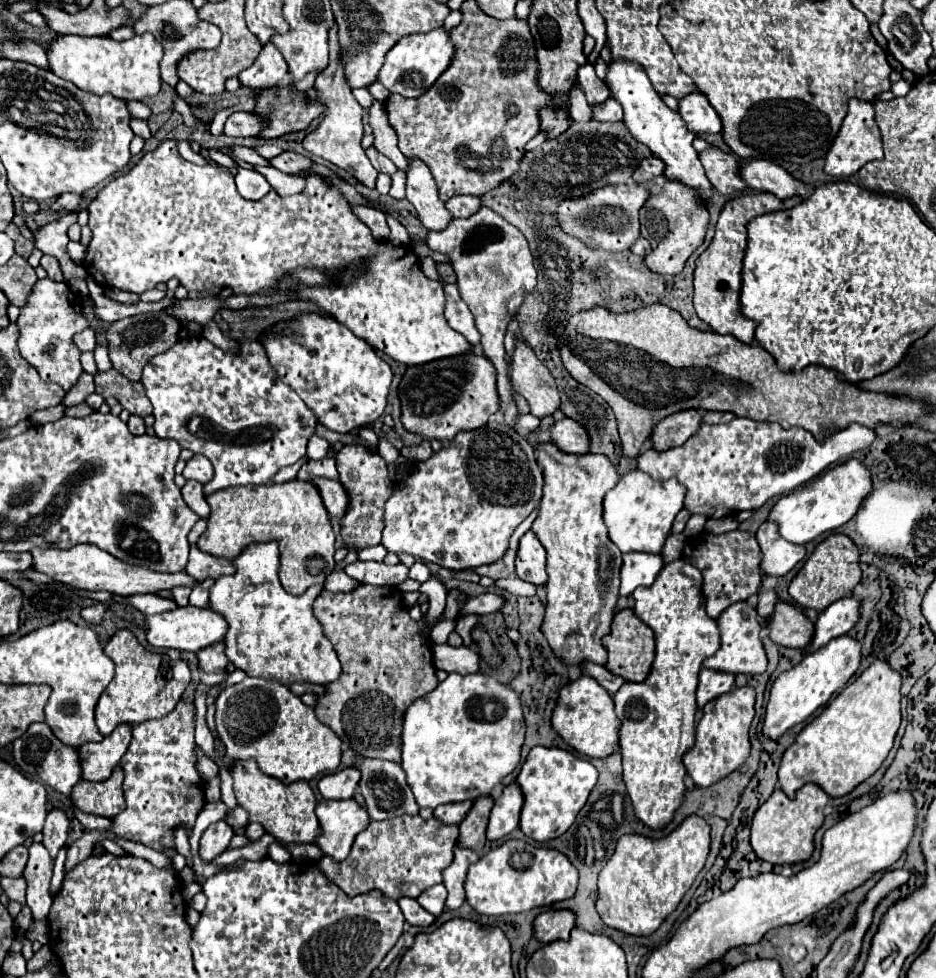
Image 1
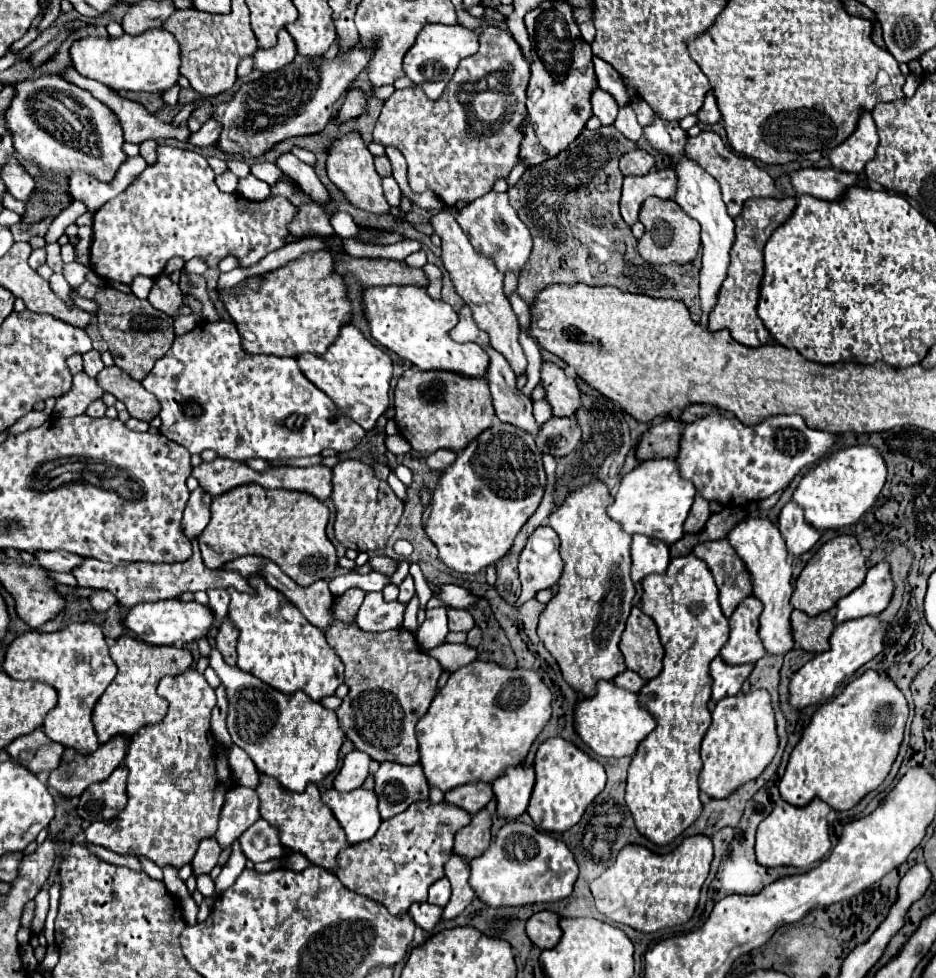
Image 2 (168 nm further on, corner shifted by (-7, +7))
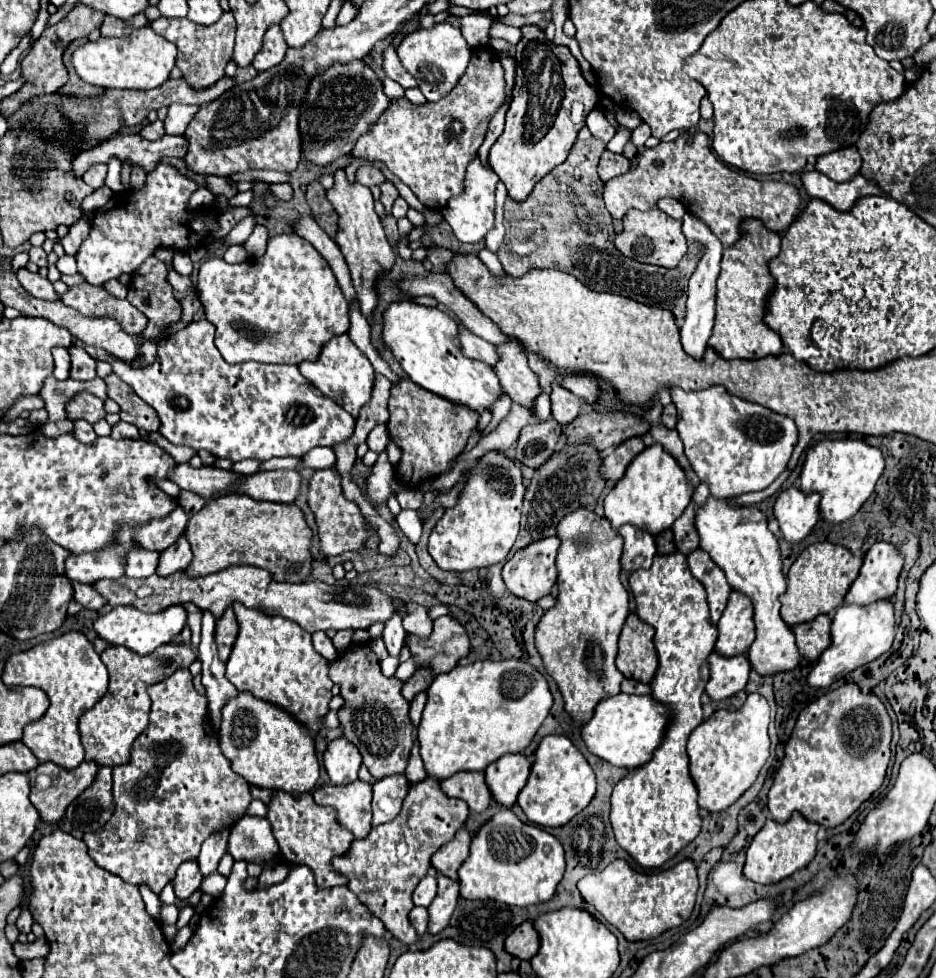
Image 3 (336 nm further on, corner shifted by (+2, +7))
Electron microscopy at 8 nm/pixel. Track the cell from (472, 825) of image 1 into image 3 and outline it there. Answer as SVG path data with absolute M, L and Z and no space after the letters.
M461 827L459 833L455 833L455 837L431 857L431 863L435 869L457 881L457 869L469 857L469 847L471 847L471 833L465 827Z

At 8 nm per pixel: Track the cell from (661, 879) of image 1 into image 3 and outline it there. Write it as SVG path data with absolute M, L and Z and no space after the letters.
M615 859L601 873L585 875L577 883L581 897L629 941L653 939L663 931L679 927L683 921L687 921L695 905L697 887L697 863L693 859L683 859L675 867L659 873L635 871L625 859Z

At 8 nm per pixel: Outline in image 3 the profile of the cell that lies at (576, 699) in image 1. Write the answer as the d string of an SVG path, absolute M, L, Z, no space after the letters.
M617 693L599 701L591 721L583 725L581 737L593 755L609 761L611 765L633 769L651 759L651 753L657 749L661 737L665 735L667 719L669 711L657 701L653 701L651 695Z

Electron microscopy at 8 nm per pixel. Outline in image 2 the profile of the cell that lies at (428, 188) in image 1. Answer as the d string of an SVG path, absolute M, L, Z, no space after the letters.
M444 209L438 215L434 215L432 227L436 229L436 233L442 239L442 263L446 267L446 271L450 273L456 293L472 309L472 317L474 317L476 325L488 333L492 347L496 351L500 351L502 357L506 357L508 365L512 365L512 371L516 375L524 375L526 355L518 341L518 333L520 333L518 317L512 311L508 297L504 295L504 275L500 273L500 269L496 269L496 263L490 257L484 257L470 245L468 237L456 223L456 215L450 209Z

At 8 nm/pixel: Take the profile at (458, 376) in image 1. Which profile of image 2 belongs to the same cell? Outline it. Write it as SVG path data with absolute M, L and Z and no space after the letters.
M410 367L398 379L394 389L396 425L400 435L414 451L430 455L438 449L460 453L468 441L474 441L484 429L492 427L494 405L486 379L470 379L448 371L420 371Z

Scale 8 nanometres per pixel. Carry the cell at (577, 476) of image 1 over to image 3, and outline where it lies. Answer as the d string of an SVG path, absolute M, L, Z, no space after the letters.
M577 509L567 513L557 525L557 537L561 539L561 547L557 553L559 595L557 595L557 603L543 613L543 617L535 627L535 647L543 659L547 673L555 679L565 699L565 711L575 721L585 723L591 719L597 701L601 701L609 693L619 693L619 685L623 681L623 675L615 665L619 633L629 613L627 589L619 581L623 537L619 537L619 533L611 529L605 517L599 517L589 509Z

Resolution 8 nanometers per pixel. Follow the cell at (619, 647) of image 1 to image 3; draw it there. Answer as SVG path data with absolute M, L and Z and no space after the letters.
M635 613L625 621L617 653L619 671L635 681L649 683L657 671L657 651L653 647L653 629Z

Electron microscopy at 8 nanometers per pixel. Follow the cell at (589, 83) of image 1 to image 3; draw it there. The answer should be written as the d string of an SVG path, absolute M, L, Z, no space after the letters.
M593 109L593 111L587 115L587 127L589 127L589 131L591 131L597 139L601 139L601 141L605 141L605 143L609 143L609 139L615 135L613 125L607 121L607 117L601 113L601 109Z

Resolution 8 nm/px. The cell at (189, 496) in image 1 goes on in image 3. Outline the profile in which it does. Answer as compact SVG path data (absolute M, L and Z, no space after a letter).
M181 533L179 539L175 541L175 545L167 547L167 549L161 553L161 561L159 561L157 573L165 577L165 575L171 575L171 573L175 573L175 571L179 571L179 569L185 569L185 567L191 563L191 557L193 557L191 545L189 545L185 533Z

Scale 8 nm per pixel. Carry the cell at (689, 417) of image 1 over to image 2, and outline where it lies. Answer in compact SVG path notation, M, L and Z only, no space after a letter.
M662 421L654 427L650 427L636 445L636 457L638 461L648 459L662 459L672 457L678 451L682 437L682 423L680 421Z

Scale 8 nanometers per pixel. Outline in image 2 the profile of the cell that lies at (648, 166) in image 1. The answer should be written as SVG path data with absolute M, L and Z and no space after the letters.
M642 149L624 153L620 157L622 175L646 175L650 169L654 169L654 157Z

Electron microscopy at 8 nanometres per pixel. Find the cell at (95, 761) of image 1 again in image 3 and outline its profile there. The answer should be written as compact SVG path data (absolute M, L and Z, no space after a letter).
M47 761L47 763L39 763L37 769L31 769L29 771L31 801L39 809L41 819L47 823L59 821L67 805L71 805L71 801L75 801L75 797L79 797L79 793L83 793L93 783L97 771L99 771L99 765L95 761L83 761L77 769L61 769L59 765Z

